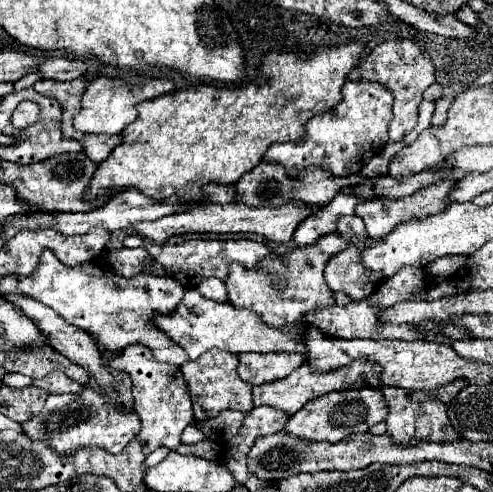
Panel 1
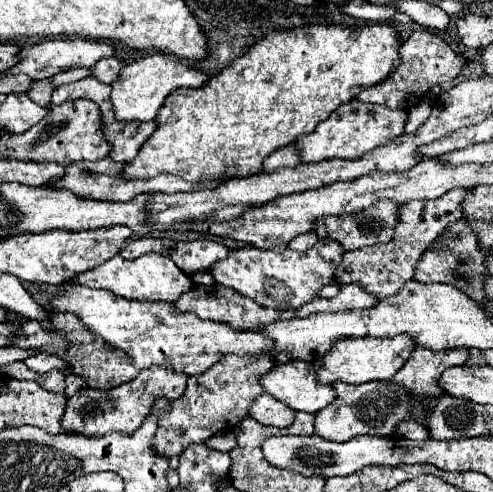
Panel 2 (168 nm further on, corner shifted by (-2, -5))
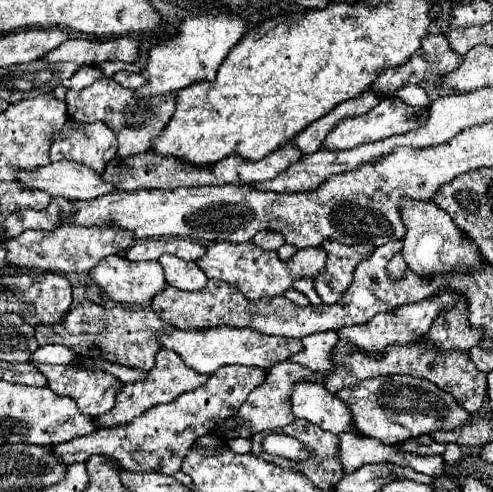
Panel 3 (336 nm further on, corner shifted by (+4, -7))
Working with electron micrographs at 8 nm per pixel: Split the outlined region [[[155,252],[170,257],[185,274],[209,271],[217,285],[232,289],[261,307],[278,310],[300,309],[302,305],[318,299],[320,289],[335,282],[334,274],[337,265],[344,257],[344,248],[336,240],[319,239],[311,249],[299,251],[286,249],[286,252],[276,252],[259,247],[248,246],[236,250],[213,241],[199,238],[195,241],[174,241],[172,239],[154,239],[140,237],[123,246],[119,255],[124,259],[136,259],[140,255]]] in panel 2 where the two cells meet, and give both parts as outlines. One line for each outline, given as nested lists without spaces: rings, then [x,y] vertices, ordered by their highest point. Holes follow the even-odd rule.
[[[140,237],[123,246],[119,255],[124,259],[136,259],[140,255],[155,252],[170,257],[185,274],[209,271],[210,266],[233,253],[233,249],[213,241],[199,238],[195,241],[174,241],[172,239],[154,239]]]
[[[327,238],[319,239],[311,249],[303,251],[288,248],[280,253],[248,246],[233,250],[232,254],[212,264],[209,273],[214,277],[215,284],[232,289],[261,307],[300,309],[302,305],[318,299],[322,287],[335,282],[334,274],[344,252],[342,244]]]

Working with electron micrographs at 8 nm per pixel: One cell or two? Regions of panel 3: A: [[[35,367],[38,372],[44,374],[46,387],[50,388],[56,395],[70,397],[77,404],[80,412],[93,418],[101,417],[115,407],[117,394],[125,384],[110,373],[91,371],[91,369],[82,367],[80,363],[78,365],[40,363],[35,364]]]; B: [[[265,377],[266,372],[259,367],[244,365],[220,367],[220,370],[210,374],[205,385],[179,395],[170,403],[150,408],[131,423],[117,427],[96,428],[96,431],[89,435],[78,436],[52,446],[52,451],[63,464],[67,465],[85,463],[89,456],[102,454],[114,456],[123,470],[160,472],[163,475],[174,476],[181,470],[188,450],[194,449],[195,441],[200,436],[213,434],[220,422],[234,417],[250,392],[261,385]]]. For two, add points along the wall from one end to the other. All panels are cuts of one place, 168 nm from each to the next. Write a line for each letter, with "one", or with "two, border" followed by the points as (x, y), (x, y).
A: one
B: one

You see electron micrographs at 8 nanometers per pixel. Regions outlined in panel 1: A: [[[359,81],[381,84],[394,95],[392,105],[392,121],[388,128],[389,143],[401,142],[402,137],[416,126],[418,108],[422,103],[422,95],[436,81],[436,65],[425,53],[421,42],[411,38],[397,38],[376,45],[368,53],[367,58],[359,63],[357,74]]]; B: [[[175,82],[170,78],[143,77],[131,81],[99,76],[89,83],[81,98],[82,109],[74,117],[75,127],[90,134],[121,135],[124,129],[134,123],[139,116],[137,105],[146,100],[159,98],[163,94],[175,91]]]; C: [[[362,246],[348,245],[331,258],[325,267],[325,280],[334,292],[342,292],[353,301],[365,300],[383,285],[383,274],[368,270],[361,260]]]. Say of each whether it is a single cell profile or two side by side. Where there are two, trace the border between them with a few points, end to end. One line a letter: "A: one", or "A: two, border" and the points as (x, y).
A: one
B: one
C: one

